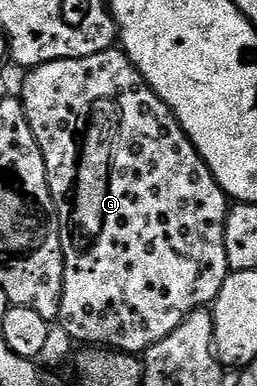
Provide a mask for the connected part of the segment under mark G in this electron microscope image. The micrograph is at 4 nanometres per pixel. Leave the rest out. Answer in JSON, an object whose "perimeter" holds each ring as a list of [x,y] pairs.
{"perimeter":[[[111,49],[83,59],[52,61],[29,68],[25,75],[20,98],[28,117],[28,125],[32,125],[32,133],[44,153],[46,176],[52,201],[58,210],[62,238],[64,281],[57,322],[70,334],[75,344],[127,351],[129,355],[141,356],[152,345],[156,345],[156,341],[164,341],[164,337],[168,337],[168,333],[172,333],[172,329],[176,329],[176,325],[180,325],[184,317],[196,310],[209,308],[220,293],[226,276],[231,272],[228,253],[224,249],[228,196],[210,172],[210,166],[202,160],[200,153],[178,124],[170,106],[146,84],[125,51]]]}

